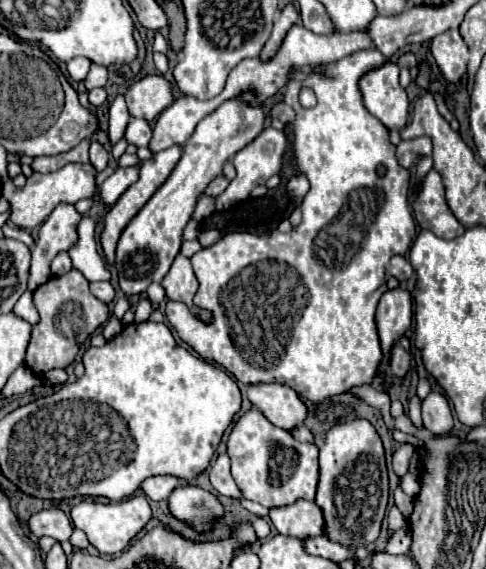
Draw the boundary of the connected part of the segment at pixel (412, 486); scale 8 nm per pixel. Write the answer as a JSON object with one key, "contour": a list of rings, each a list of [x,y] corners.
{"contour":[[[406,473],[406,475],[402,477],[402,481],[400,481],[400,487],[402,487],[402,491],[404,491],[406,495],[416,497],[416,495],[420,493],[420,477],[418,477],[416,473]]]}

